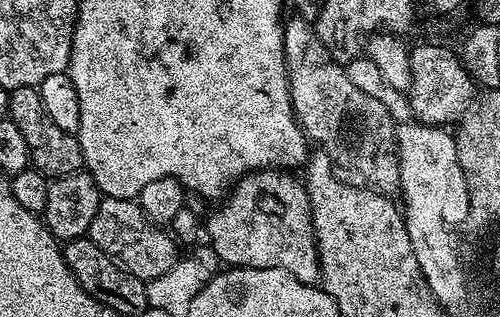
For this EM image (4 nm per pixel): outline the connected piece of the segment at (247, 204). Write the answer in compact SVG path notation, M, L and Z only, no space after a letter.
M260 168L247 172L217 205L219 208L210 217L205 217L204 236L208 241L208 247L216 250L223 265L231 268L275 268L292 274L292 278L300 282L317 285L320 273L318 244L314 240L312 206L306 193L305 183L301 179L293 180L290 176L293 175L289 171L277 168Z

